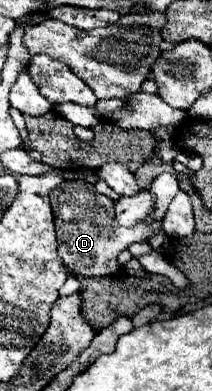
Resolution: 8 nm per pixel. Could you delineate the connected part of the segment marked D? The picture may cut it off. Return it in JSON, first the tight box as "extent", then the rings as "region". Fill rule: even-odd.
{"extent":[52,173,178,277],"region":[[[160,173],[152,183],[152,193],[156,195],[156,213],[150,221],[144,225],[136,225],[132,229],[122,227],[114,217],[114,205],[110,197],[104,197],[96,191],[94,183],[86,183],[84,179],[74,181],[62,181],[52,191],[52,207],[54,207],[54,219],[56,219],[56,237],[58,237],[58,257],[66,265],[70,273],[76,273],[80,277],[106,277],[116,273],[121,266],[118,263],[118,254],[128,245],[136,241],[146,241],[154,231],[160,231],[160,221],[178,193],[178,175],[176,173]]]}

